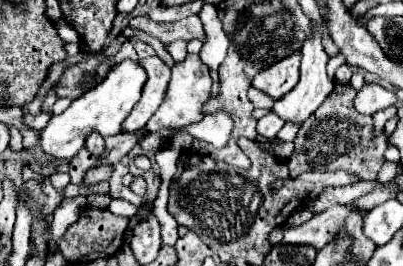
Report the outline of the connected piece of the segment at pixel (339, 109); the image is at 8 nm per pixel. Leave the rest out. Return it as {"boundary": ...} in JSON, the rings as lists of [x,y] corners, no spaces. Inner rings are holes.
{"boundary":[[[335,81],[335,93],[301,125],[297,139],[293,141],[295,153],[287,161],[291,175],[301,175],[307,171],[347,171],[357,173],[361,179],[373,181],[383,165],[383,153],[387,149],[387,135],[373,135],[373,117],[359,115],[353,107],[353,87],[339,85]],[[331,127],[331,129],[329,129]],[[357,149],[357,155],[355,155]],[[347,163],[347,165],[341,165]]]}

